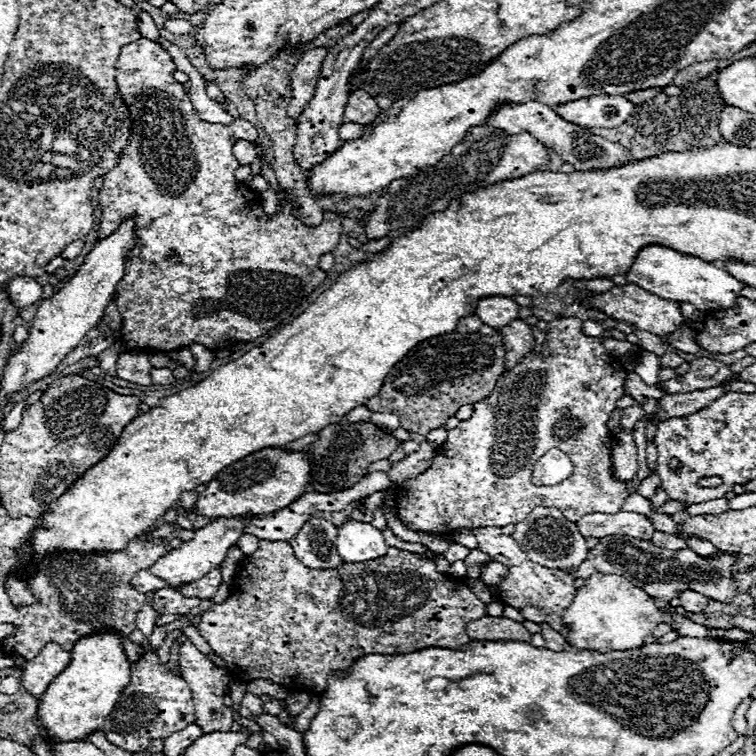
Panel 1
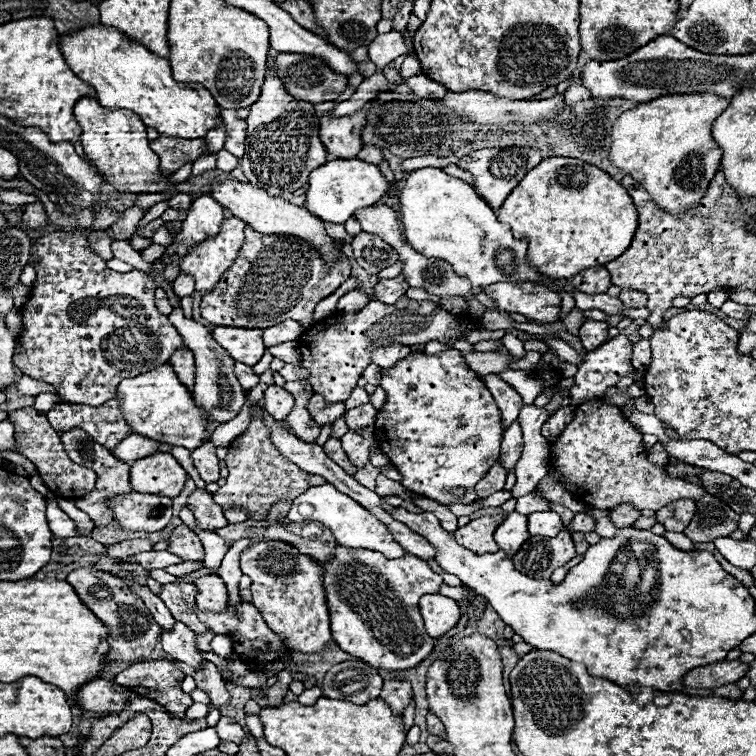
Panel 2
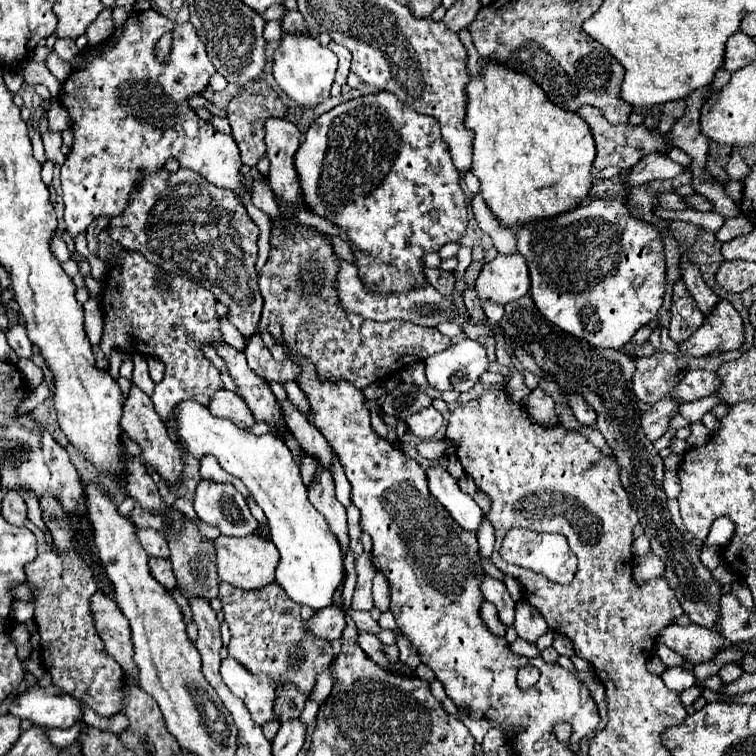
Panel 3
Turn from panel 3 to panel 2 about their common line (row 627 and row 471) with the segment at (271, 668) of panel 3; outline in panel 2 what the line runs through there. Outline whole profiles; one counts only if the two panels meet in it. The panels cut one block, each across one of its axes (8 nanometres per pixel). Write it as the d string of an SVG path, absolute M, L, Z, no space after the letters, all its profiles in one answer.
M254 412L250 414L250 426L228 446L228 456L224 458L224 462L230 474L226 478L226 484L214 492L214 500L222 508L244 508L252 520L262 520L276 502L294 500L310 486L306 482L308 472L286 460L270 442L270 430L264 426L264 422Z

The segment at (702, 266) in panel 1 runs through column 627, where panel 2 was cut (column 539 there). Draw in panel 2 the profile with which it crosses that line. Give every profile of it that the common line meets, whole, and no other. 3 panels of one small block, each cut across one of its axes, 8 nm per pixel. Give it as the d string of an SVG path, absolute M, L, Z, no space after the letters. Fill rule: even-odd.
M428 166L428 168L410 172L404 182L404 188L400 190L398 200L400 200L400 222L404 224L406 240L414 246L414 250L420 252L422 256L442 258L450 262L460 276L472 282L472 292L482 292L484 286L494 284L494 282L504 282L504 280L532 280L534 282L534 280L546 278L526 264L526 248L528 248L526 240L514 240L510 226L496 220L494 210L476 194L476 190L468 182L446 174L442 168ZM502 250L510 250L514 254L510 254L510 260L502 262L502 268L498 268L496 258Z

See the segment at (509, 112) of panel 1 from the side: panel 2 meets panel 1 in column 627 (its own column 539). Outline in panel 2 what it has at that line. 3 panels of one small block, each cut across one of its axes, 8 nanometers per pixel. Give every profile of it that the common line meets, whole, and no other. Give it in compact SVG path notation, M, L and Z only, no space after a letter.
M510 146L510 148L482 148L476 150L468 156L464 156L458 166L468 170L470 174L474 174L476 178L476 192L494 208L498 210L500 204L504 202L504 198L508 196L508 192L512 192L512 188L516 188L516 184L520 184L520 180L532 170L536 168L536 164L540 164L542 156L540 150L536 148L526 148L526 146Z

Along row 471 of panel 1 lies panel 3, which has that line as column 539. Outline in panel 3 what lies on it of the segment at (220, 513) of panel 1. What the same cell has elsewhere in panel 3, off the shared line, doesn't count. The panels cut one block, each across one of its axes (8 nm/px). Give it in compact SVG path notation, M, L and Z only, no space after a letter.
M590 200L578 206L578 210L572 210L570 214L562 214L560 218L550 218L548 222L530 222L528 226L524 226L524 230L518 230L516 234L518 240L518 252L526 258L528 262L528 270L530 270L530 280L532 280L532 288L530 288L530 296L536 304L536 308L556 326L560 326L564 332L588 342L590 346L596 348L612 348L618 350L622 348L626 342L630 342L630 338L636 334L636 330L644 324L648 324L650 320L654 320L658 316L658 310L662 306L662 296L664 296L664 254L662 254L662 242L660 242L660 234L654 226L630 216L626 204L618 202L618 200Z

